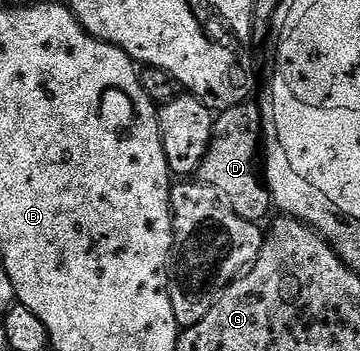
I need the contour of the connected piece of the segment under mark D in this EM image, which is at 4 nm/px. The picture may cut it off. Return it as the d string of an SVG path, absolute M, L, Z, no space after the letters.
M245 103L219 110L212 122L210 147L200 164L198 181L218 191L220 198L234 211L234 215L238 215L238 219L253 223L269 220L268 212L273 212L274 206L272 193L262 176L262 118L259 104Z

